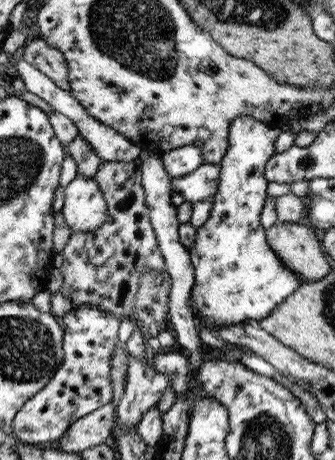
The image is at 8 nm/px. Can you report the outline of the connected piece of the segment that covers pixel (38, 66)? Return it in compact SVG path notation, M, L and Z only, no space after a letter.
M35 38L24 48L20 48L19 56L27 64L34 66L35 70L41 71L61 90L69 92L67 67L61 51L49 46L43 39Z

